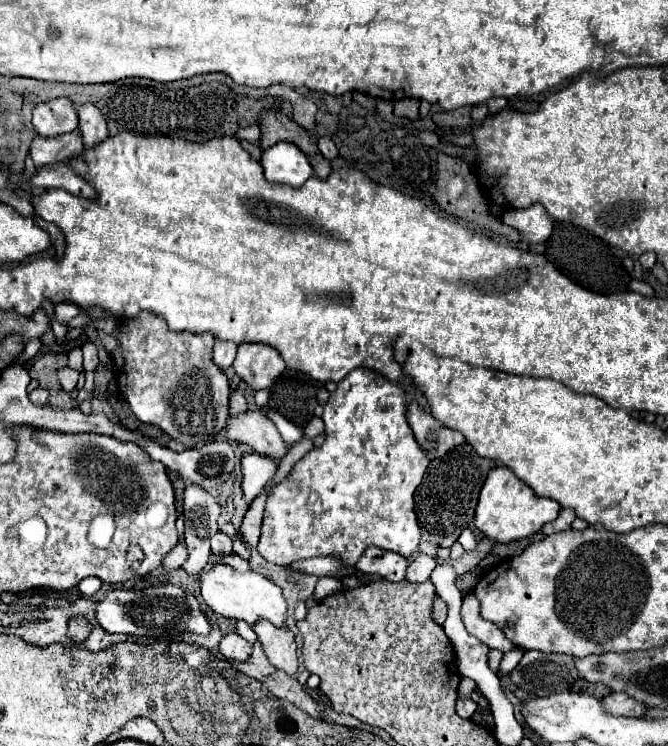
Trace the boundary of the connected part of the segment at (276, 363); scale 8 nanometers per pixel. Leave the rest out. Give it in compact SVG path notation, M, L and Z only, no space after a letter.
M243 343L237 349L233 369L253 389L267 389L283 373L285 361L271 345Z

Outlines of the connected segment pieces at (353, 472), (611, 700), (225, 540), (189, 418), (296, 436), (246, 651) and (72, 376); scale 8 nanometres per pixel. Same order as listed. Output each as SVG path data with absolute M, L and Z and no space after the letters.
M359 367L337 383L337 389L331 393L323 409L325 443L305 453L281 483L273 485L273 477L279 467L275 459L267 459L267 455L261 453L241 455L241 487L247 507L251 507L253 499L263 493L265 487L269 487L257 545L257 551L261 549L259 553L265 557L265 561L273 565L291 565L293 561L305 557L335 555L345 567L353 567L367 547L395 551L403 557L417 553L421 543L421 527L415 515L413 493L425 475L429 459L417 445L405 419L405 411L407 401L401 383L393 383L373 369Z
M611 693L609 697L603 699L607 705L609 713L625 713L629 717L641 717L645 715L647 707L639 701L635 701L633 697L629 697L627 693Z
M219 531L219 533L211 539L211 551L217 553L217 555L229 555L229 553L233 553L233 551L231 551L231 537Z
M149 311L125 319L121 327L119 345L125 381L119 381L117 387L131 411L143 423L161 427L187 447L215 441L229 415L229 381L213 363L213 333L171 331L161 315Z
M273 409L267 411L267 417L275 423L275 427L279 429L279 433L281 433L281 437L283 437L285 443L295 443L295 441L299 441L303 437L303 431L299 427L295 427L291 421L287 421L285 417L281 417Z
M227 633L221 639L221 647L219 649L229 661L247 661L247 657L251 655L251 643L245 641L237 633Z
M65 367L65 369L59 369L57 371L57 377L59 377L59 383L61 383L61 387L63 387L63 391L73 391L75 389L75 385L77 385L77 379L79 379L79 371L75 371L75 369L69 369L69 367Z

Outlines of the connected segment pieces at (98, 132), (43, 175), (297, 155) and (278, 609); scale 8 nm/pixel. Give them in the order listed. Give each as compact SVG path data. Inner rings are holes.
M93 103L79 105L77 115L79 115L79 131L81 131L85 147L93 147L109 135L107 133L107 123L105 123L103 115L99 113L99 109Z
M57 163L57 165L43 165L37 167L37 171L29 177L29 183L33 187L43 187L43 189L67 189L73 195L95 199L97 191L79 175L75 173L69 165Z
M275 143L263 151L261 165L267 181L285 183L291 187L301 187L313 175L305 153L291 143Z
M213 565L211 571L201 573L201 595L205 603L219 615L225 615L229 619L243 619L249 625L255 625L259 619L267 619L277 627L285 627L287 617L287 601L281 593L281 589L269 581L259 571L245 571L239 573L229 565Z

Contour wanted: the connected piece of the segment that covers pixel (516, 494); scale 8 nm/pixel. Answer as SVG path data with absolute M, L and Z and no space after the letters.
M493 467L487 473L487 479L485 479L481 495L479 495L479 503L477 503L477 511L475 511L475 527L497 543L509 543L509 541L525 539L525 537L537 533L545 523L555 521L559 511L561 511L561 507L557 505L555 499L537 497L507 467Z

